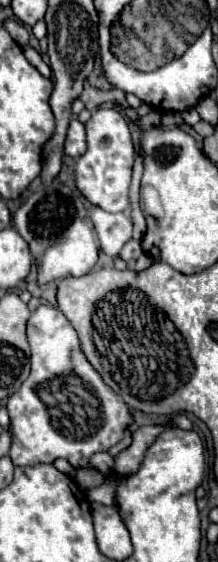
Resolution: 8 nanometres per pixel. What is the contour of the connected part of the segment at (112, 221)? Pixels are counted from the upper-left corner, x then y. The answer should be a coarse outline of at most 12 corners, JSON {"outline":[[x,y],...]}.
{"outline":[[93,207],[101,249],[115,257],[131,239],[133,225],[125,213]]}

